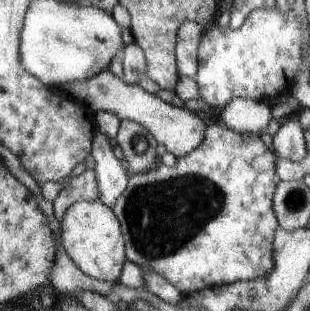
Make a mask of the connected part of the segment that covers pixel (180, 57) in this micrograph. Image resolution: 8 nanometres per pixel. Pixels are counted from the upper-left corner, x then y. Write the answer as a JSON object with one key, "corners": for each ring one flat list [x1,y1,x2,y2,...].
{"corners":[[182,22,178,28,175,47,176,68,180,77,196,78,198,72,198,48,202,29,196,22]]}

